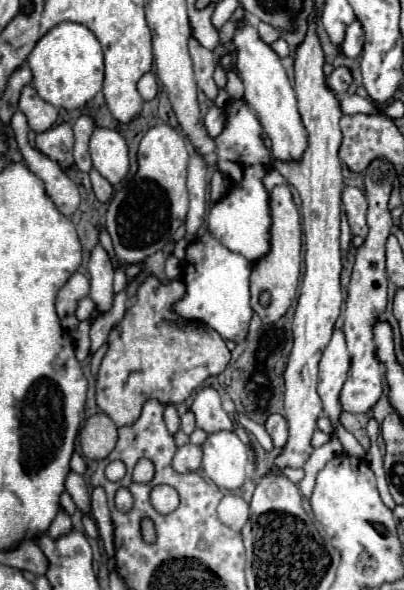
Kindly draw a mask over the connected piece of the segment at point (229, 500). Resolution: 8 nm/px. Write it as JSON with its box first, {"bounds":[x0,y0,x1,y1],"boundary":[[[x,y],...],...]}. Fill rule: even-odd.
{"bounds":[219,494,249,530],"boundary":[[[225,494],[219,504],[219,520],[233,530],[241,530],[249,518],[249,504],[235,494]]]}

